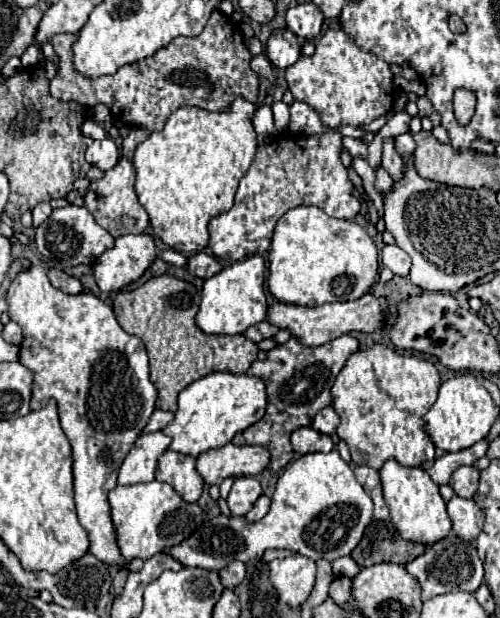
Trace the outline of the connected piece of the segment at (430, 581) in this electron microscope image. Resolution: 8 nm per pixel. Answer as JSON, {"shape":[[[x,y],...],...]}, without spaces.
{"shape":[[[453,532],[447,538],[433,544],[423,556],[411,560],[405,568],[419,580],[419,586],[423,590],[423,600],[447,592],[461,592],[461,590],[475,592],[483,582],[483,562],[479,560],[477,550],[473,548],[471,542],[457,538]]]}

